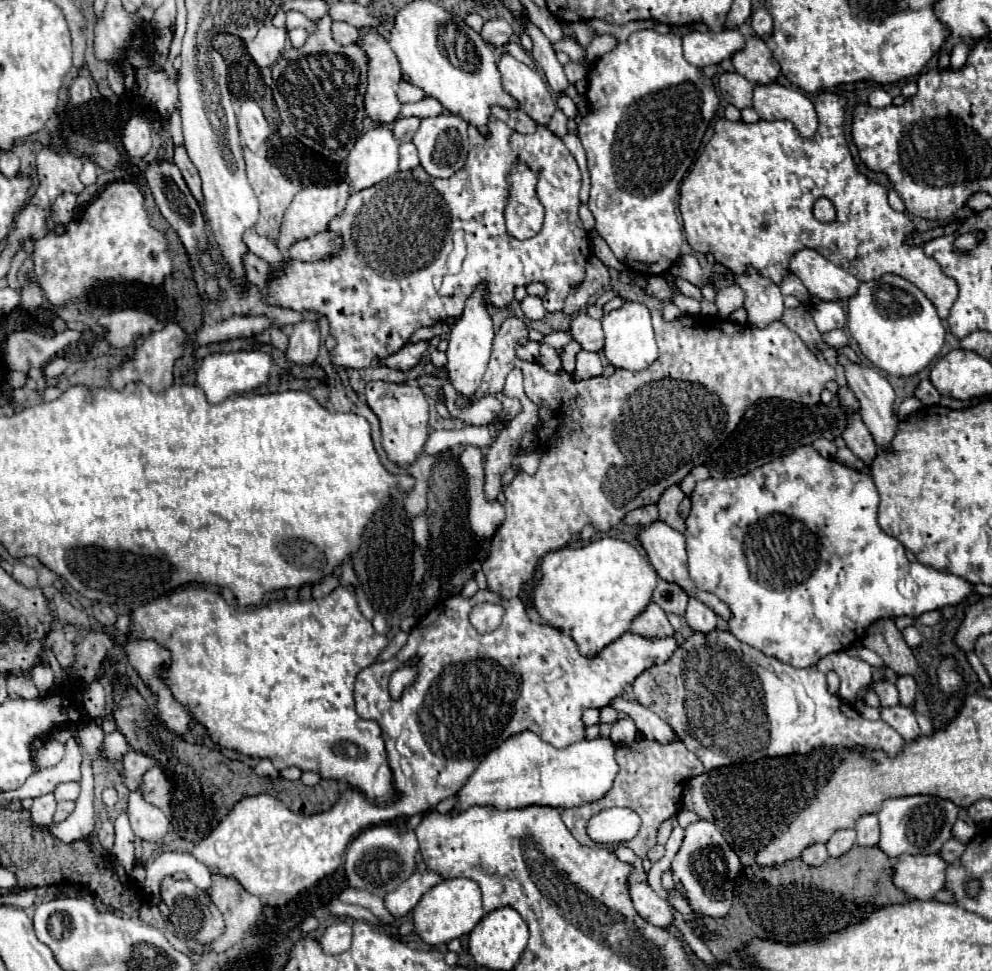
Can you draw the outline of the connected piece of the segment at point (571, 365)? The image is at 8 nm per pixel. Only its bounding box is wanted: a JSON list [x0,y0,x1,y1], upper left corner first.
[561,341,581,373]

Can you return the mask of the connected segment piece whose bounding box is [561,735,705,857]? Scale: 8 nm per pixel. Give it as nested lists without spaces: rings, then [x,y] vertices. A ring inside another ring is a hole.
[[[637,735],[635,743],[631,747],[629,745],[617,747],[615,759],[619,763],[619,775],[615,777],[611,791],[603,799],[597,799],[595,803],[565,809],[561,817],[563,817],[565,827],[571,831],[571,835],[579,843],[593,847],[597,843],[587,837],[587,831],[585,831],[587,821],[593,815],[597,815],[599,811],[605,811],[611,807],[631,807],[641,817],[641,829],[635,839],[625,841],[621,845],[629,847],[637,857],[645,857],[647,851],[651,847],[655,847],[655,837],[657,837],[659,825],[679,813],[685,781],[695,775],[701,775],[705,769],[703,769],[703,763],[679,739],[675,739],[671,743],[659,743],[655,739],[647,739],[645,735]]]

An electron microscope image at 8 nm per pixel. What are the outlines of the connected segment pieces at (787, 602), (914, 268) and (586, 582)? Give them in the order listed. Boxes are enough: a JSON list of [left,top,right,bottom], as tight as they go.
[[685,447,973,667],[679,93,957,319],[531,537,659,657]]

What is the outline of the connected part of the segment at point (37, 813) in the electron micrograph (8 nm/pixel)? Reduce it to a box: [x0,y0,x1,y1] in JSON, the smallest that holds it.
[31,793,55,827]

